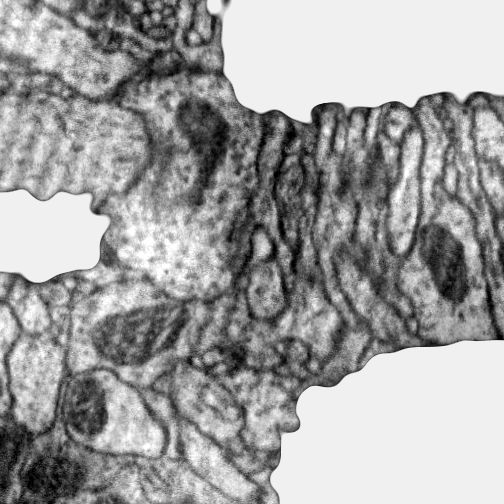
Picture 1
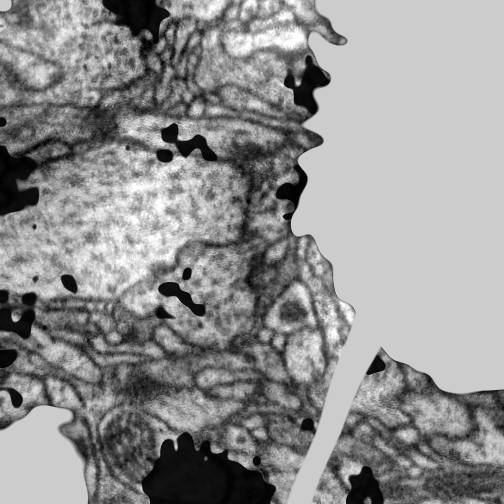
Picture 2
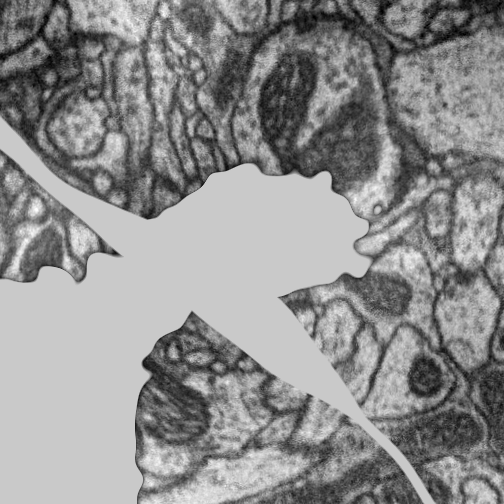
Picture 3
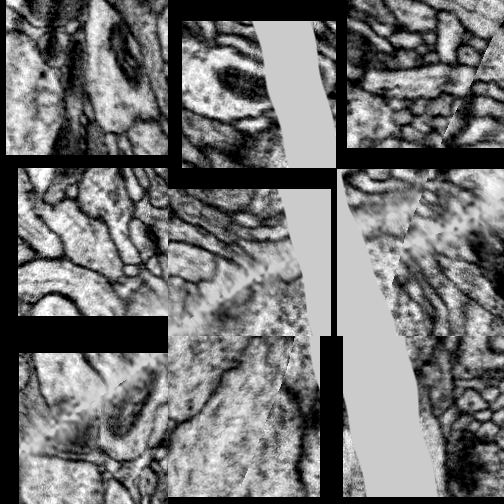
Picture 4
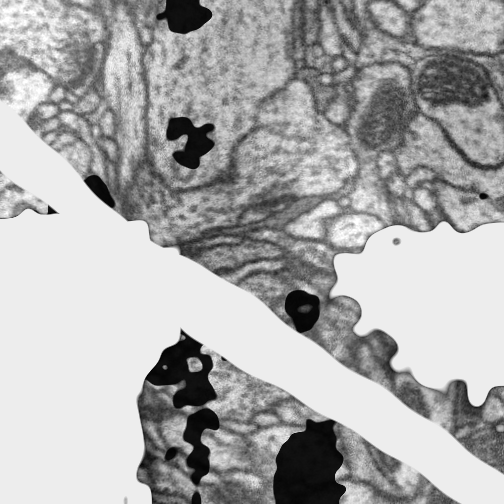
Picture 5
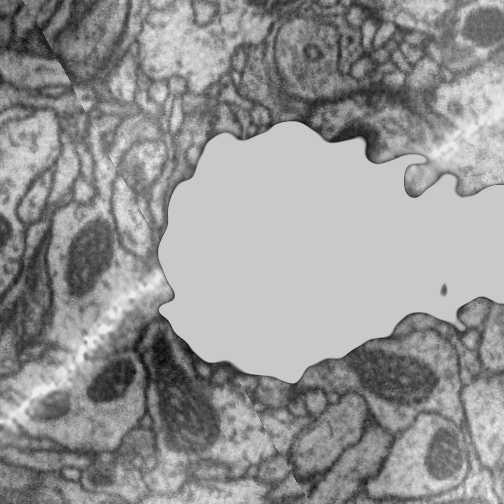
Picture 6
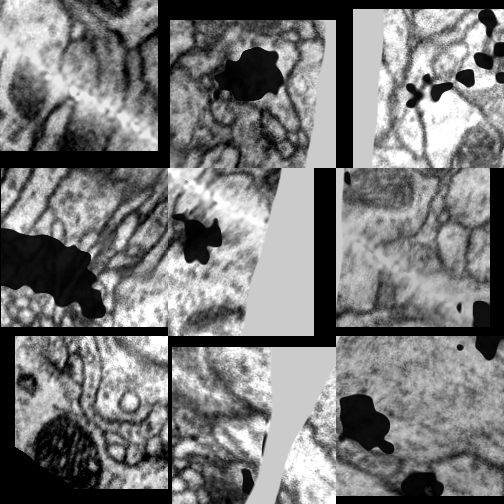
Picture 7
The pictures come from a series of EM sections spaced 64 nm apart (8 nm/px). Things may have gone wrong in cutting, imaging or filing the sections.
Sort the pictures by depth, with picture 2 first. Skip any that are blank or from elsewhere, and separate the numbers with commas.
2, 5, 4, 7, 1, 6, 3

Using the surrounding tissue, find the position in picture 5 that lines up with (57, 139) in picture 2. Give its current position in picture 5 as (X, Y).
(142, 14)

